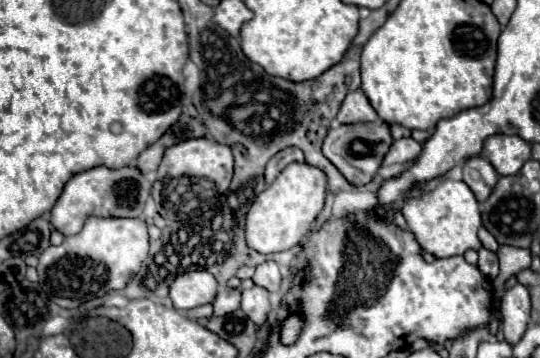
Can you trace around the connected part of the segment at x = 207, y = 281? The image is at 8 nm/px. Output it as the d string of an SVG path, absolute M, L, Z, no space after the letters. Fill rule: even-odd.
M189 271L179 275L171 283L171 299L175 309L187 311L205 303L213 303L217 293L217 281L207 271Z

